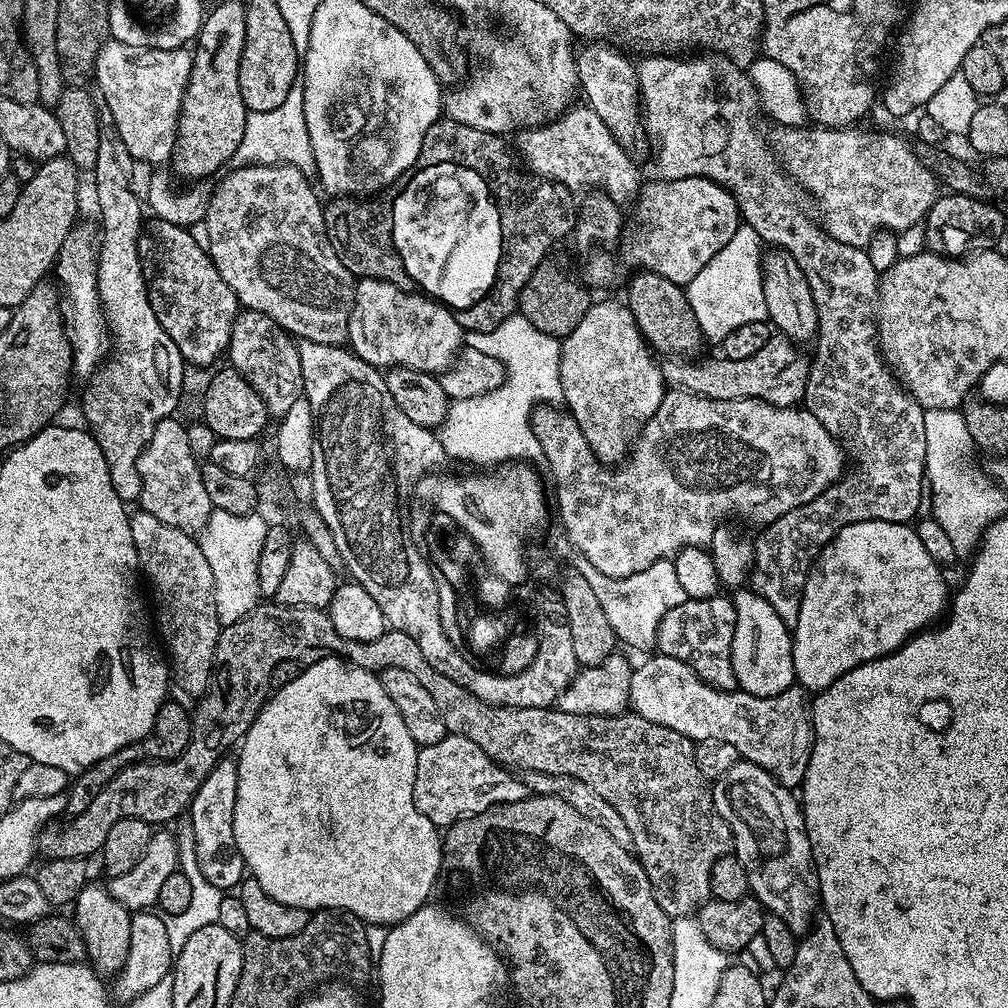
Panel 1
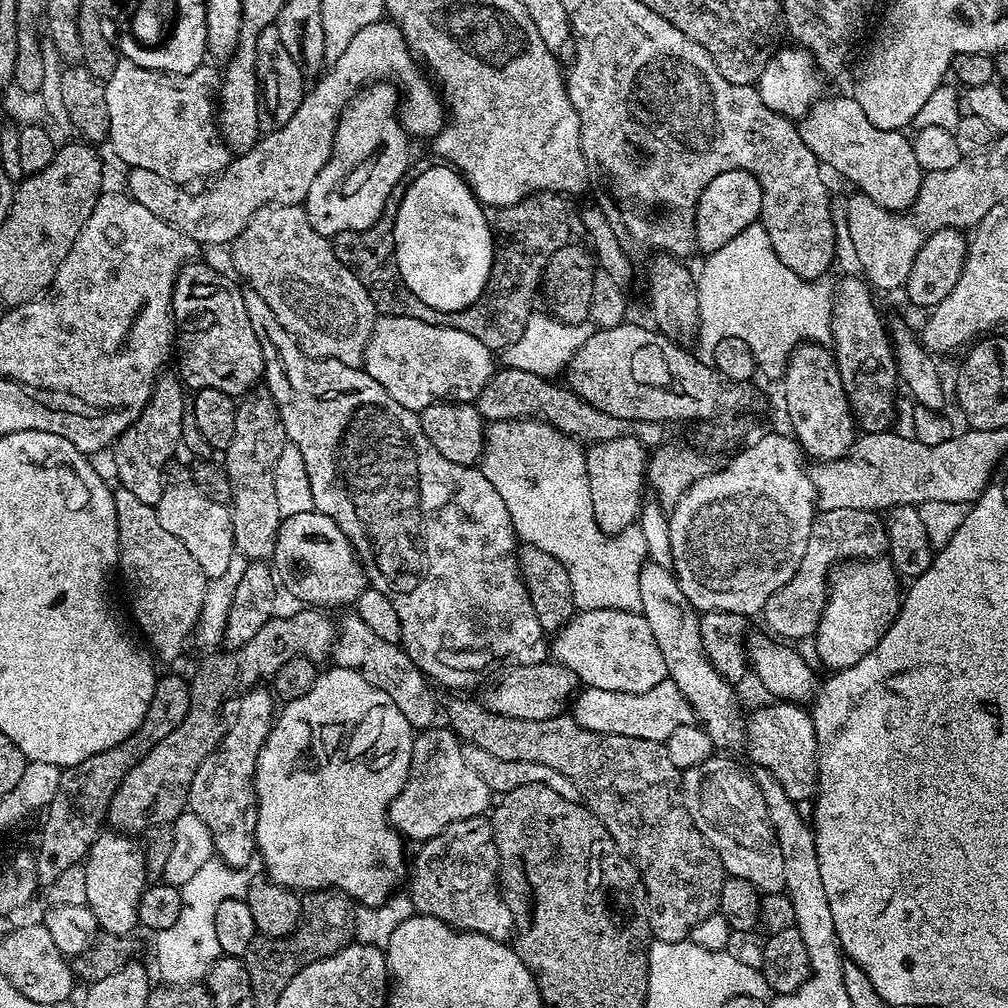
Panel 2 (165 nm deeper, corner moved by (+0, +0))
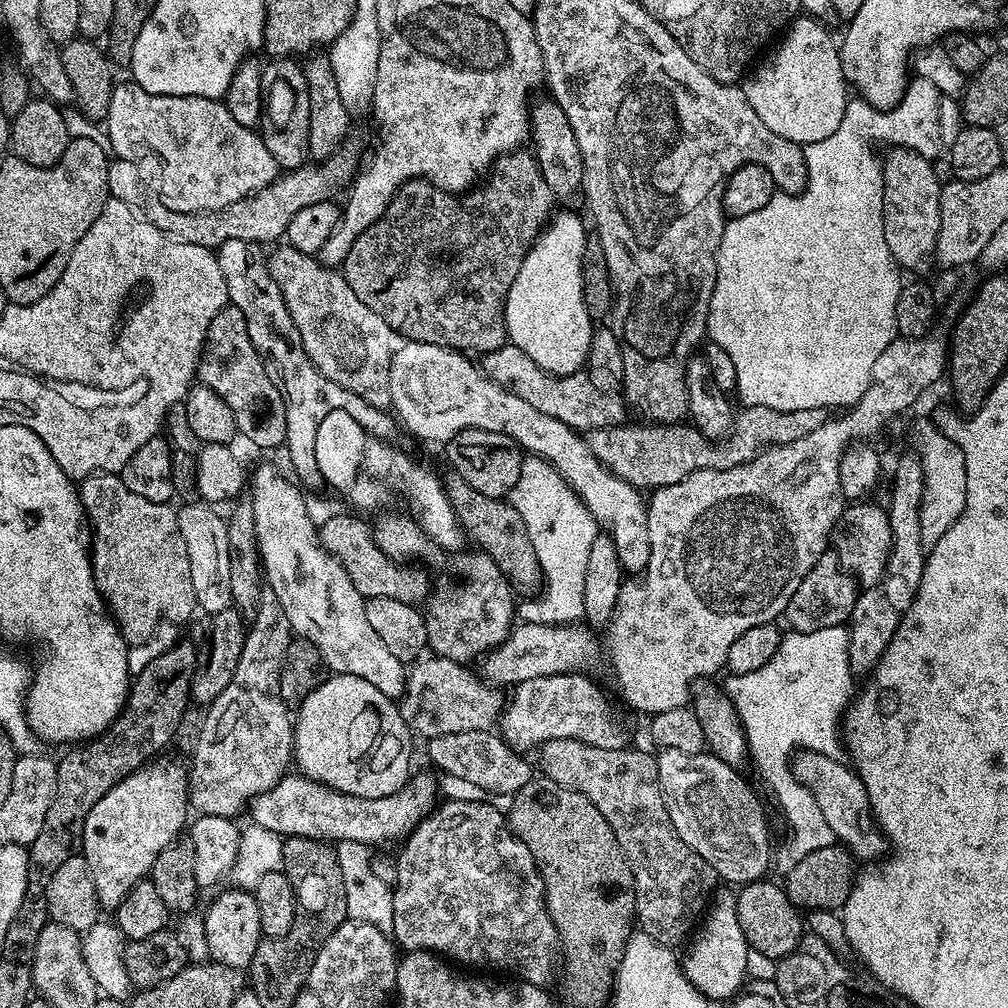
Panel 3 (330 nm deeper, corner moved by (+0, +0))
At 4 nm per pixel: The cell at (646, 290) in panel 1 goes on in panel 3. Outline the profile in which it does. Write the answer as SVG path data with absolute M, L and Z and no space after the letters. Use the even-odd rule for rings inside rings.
M545 98L531 105L530 144L533 144L535 167L542 170L542 182L552 191L553 201L561 200L565 209L575 209L584 195L582 150L578 150L578 138L574 138L574 126L570 126L566 110L556 100Z

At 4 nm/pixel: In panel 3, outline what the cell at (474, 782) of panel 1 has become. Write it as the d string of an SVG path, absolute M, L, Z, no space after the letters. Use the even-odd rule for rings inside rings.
M286 774L270 790L253 798L250 820L253 824L264 826L266 830L274 830L274 834L281 838L305 836L311 840L349 840L375 846L383 840L399 841L408 837L430 815L433 808L431 790L424 785L423 778L416 775L389 796L358 798L354 794L328 788L308 776Z

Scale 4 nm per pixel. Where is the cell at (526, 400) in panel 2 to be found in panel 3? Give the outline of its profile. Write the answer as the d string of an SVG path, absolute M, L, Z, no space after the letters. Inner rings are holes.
M744 406L735 413L732 431L719 443L707 440L699 429L688 422L639 422L638 425L625 422L613 428L589 431L586 439L594 458L598 458L601 466L609 468L618 479L625 480L637 490L655 490L682 482L682 478L703 468L733 468L753 460L759 452L765 452L775 444L798 442L798 438L806 438L806 434L818 430L822 422L829 420L828 411L827 407L783 412L766 406Z

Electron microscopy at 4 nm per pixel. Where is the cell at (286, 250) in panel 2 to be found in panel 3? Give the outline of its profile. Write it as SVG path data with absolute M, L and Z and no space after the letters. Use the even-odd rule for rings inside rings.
M283 246L268 256L268 269L282 290L288 316L294 318L304 353L330 382L358 394L367 404L387 409L390 398L390 362L393 330L350 290L337 269L321 264L315 255Z

